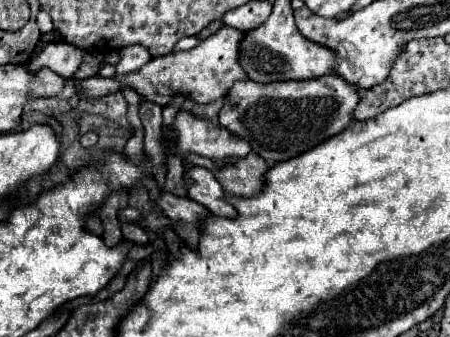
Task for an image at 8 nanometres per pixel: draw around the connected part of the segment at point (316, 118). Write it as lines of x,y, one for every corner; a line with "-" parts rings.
322,75
308,81
252,83
236,81
226,93
218,123
232,135
248,141
252,151
268,163
286,161
302,155
314,145
344,131
352,121
352,109
358,103
358,89
352,89
342,77

